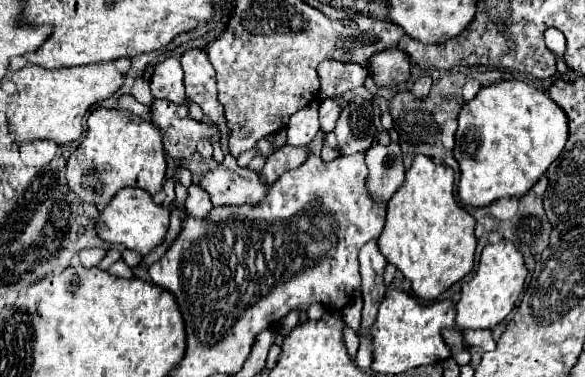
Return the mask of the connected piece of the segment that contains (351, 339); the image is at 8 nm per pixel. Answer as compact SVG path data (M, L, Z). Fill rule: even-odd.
M345 327L345 331L343 331L343 335L345 335L347 353L349 353L351 361L355 361L355 355L357 355L357 349L359 349L359 337L355 335L355 331L351 331L351 329L347 329L347 327Z

